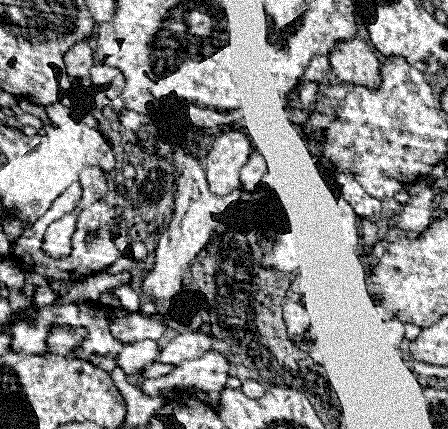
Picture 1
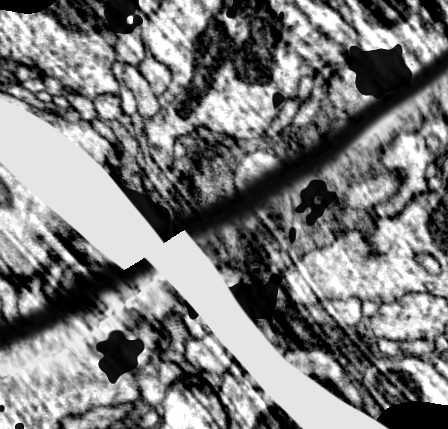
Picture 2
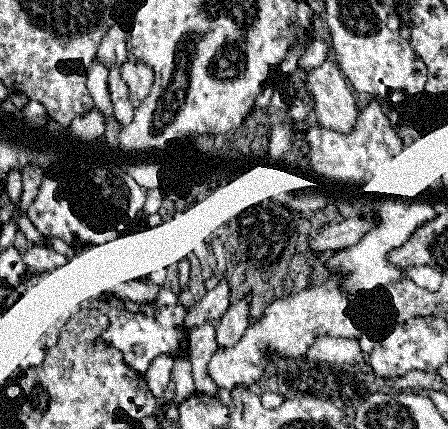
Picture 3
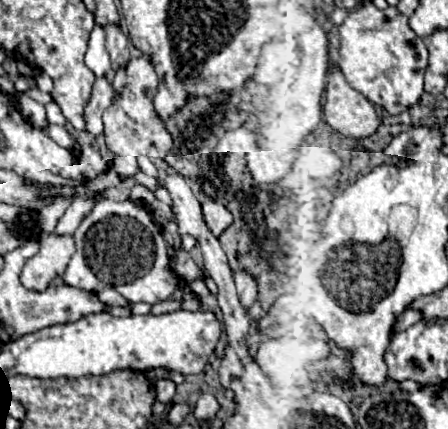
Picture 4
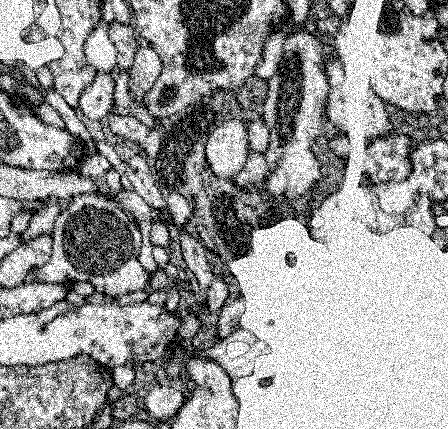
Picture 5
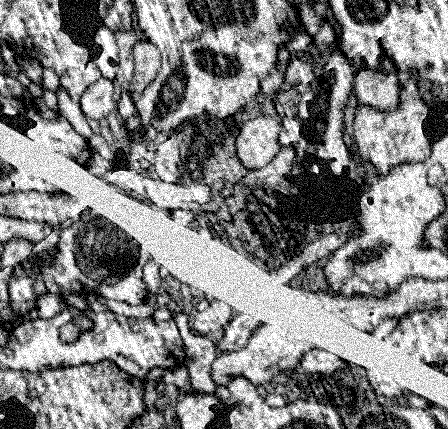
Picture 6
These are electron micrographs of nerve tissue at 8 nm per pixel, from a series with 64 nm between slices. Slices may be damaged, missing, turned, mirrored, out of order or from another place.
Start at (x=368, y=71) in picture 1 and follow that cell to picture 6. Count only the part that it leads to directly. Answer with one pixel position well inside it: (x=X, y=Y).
(x=377, y=84)

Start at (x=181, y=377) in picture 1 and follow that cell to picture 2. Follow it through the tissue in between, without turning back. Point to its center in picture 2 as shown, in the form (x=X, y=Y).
(x=216, y=354)

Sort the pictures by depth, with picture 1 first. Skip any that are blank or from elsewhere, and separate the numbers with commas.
1, 2, 3, 6, 5, 4

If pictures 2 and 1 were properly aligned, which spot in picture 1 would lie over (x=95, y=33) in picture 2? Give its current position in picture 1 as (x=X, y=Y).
(x=45, y=39)

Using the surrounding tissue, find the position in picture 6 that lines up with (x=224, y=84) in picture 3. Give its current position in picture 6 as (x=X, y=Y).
(x=224, y=79)

